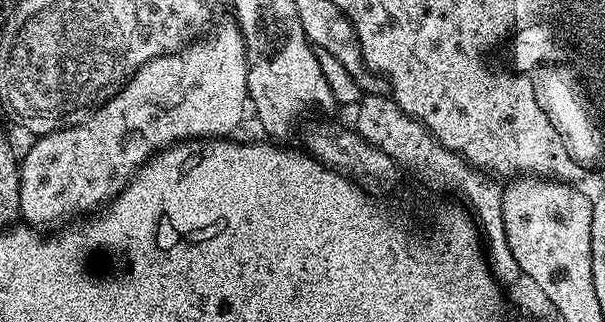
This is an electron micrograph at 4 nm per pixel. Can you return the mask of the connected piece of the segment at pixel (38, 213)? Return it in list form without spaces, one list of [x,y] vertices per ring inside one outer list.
[[[229,20],[225,26],[214,30],[197,37],[182,50],[163,54],[142,64],[138,72],[134,72],[127,82],[111,97],[99,103],[83,120],[62,130],[39,135],[33,141],[36,143],[19,159],[19,217],[33,228],[45,228],[91,215],[117,198],[128,187],[136,171],[159,150],[174,146],[177,142],[187,142],[190,138],[223,138],[231,135],[231,130],[238,129],[244,118],[244,105],[246,108],[250,102],[246,48],[235,21]]]

